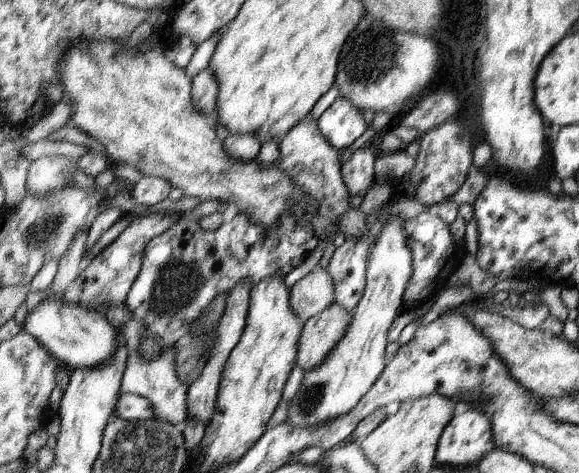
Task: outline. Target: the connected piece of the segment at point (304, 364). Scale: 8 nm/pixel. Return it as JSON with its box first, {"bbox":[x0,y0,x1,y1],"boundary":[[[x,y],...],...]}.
{"bbox":[283,303,353,402],"boundary":[[[337,303],[329,305],[320,314],[312,316],[311,319],[307,319],[304,323],[304,328],[299,340],[298,355],[296,356],[296,364],[291,368],[289,378],[287,378],[287,384],[283,388],[283,402],[289,402],[291,396],[295,394],[295,390],[299,388],[300,382],[303,380],[304,374],[308,370],[313,370],[318,367],[318,364],[326,359],[326,356],[332,351],[333,347],[344,337],[345,331],[349,326],[352,319],[353,312],[345,310]]]}

